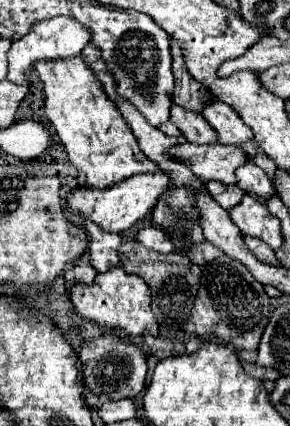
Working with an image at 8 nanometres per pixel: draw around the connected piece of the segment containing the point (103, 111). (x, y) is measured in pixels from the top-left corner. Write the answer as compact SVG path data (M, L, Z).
M82 55L64 59L64 63L36 63L36 71L44 83L44 111L62 139L70 163L86 175L88 189L104 191L144 169L160 171L160 167L140 151L138 141L132 137L132 129L114 101L108 99L100 81L84 67Z

